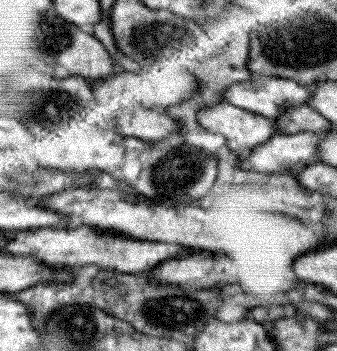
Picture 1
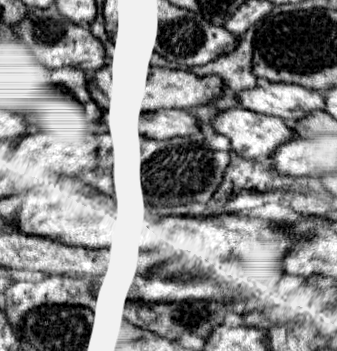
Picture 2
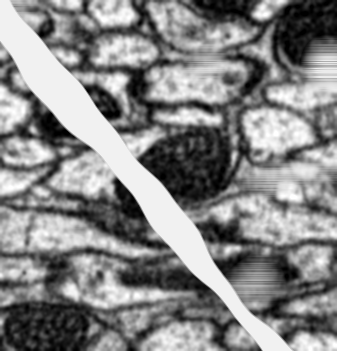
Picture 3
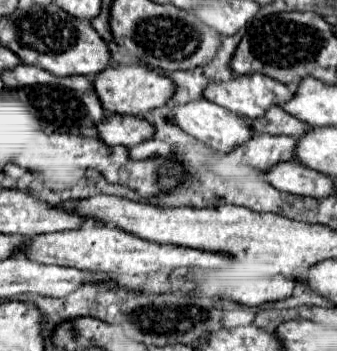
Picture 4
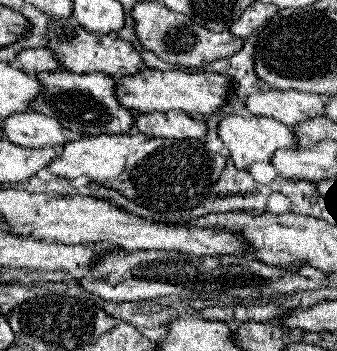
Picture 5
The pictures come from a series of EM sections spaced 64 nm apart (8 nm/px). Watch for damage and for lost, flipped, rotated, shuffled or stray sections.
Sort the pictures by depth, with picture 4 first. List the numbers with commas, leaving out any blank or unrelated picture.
4, 1, 2, 5, 3

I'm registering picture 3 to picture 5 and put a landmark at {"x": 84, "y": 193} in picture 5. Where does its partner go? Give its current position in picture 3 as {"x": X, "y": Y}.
{"x": 73, "y": 204}

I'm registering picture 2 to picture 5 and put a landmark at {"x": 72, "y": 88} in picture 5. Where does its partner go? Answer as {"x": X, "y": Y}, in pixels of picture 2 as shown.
{"x": 54, "y": 84}

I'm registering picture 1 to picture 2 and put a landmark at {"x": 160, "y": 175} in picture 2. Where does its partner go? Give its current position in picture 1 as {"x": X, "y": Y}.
{"x": 164, "y": 173}

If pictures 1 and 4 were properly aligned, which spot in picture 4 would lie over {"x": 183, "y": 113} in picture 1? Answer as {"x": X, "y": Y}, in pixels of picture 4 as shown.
{"x": 176, "y": 117}

